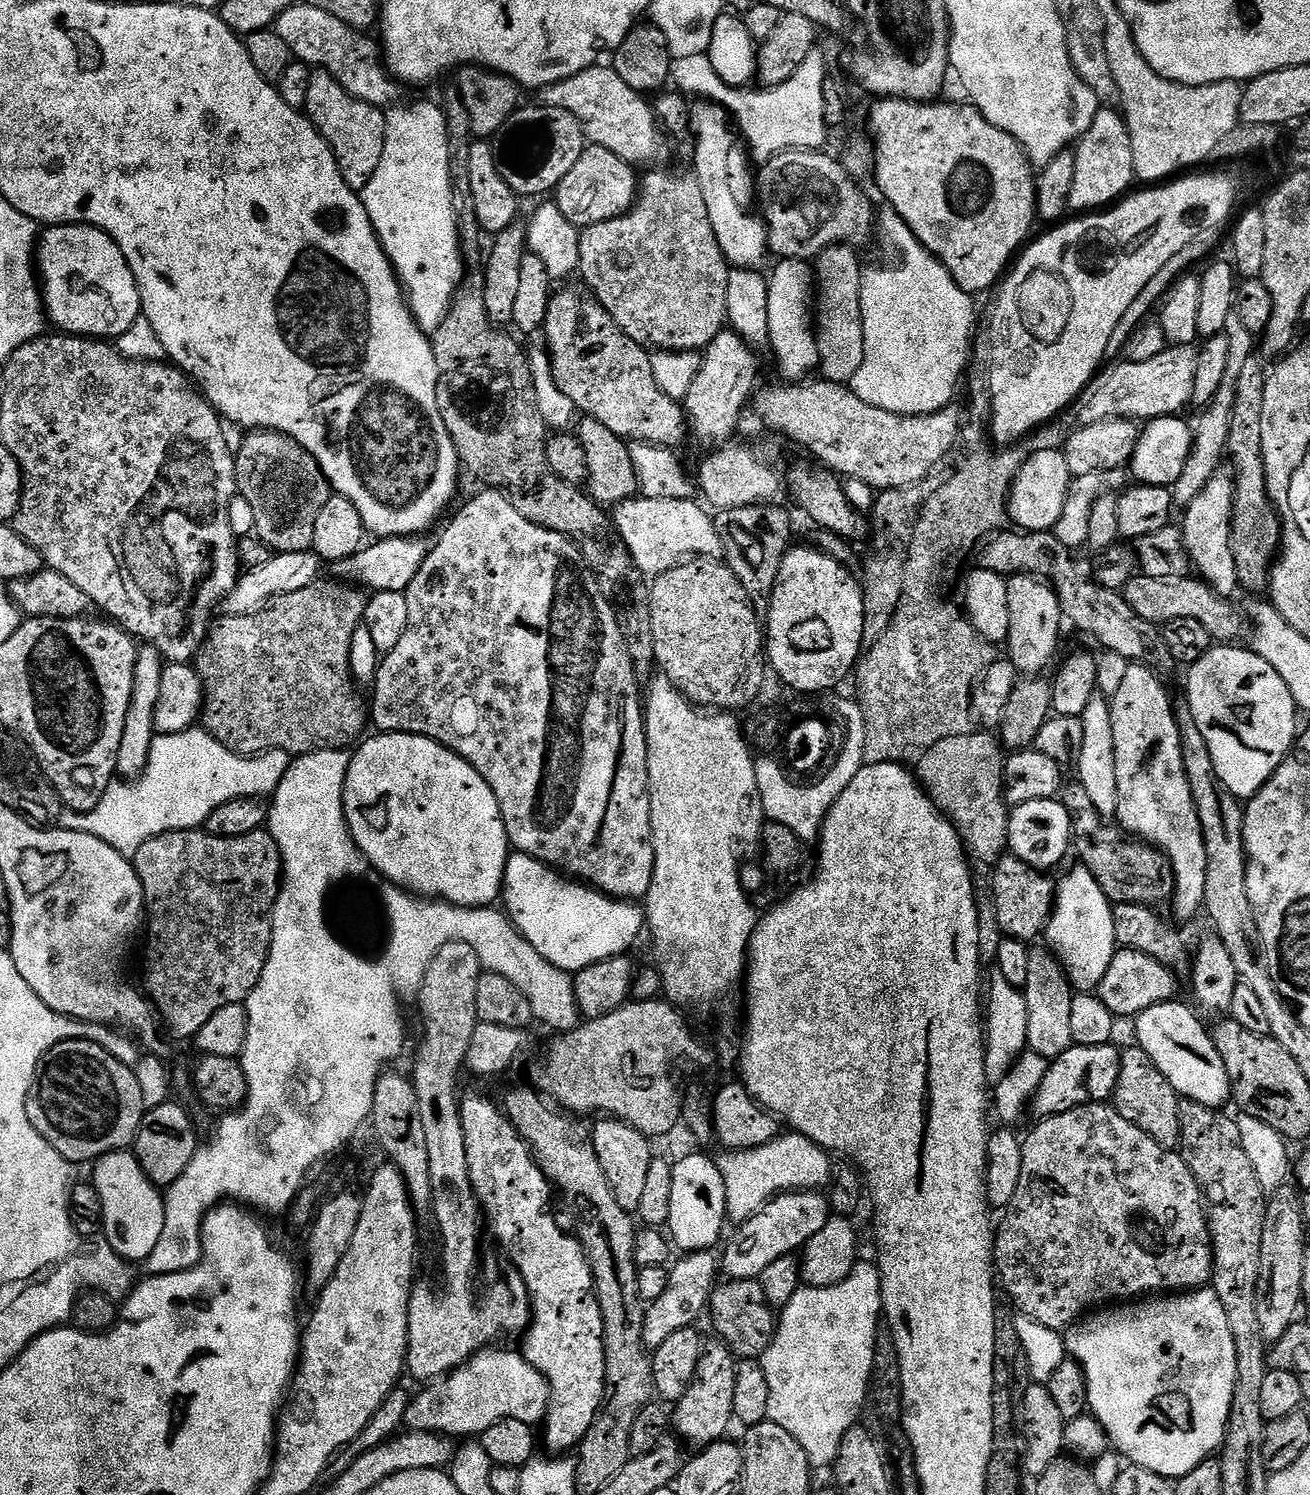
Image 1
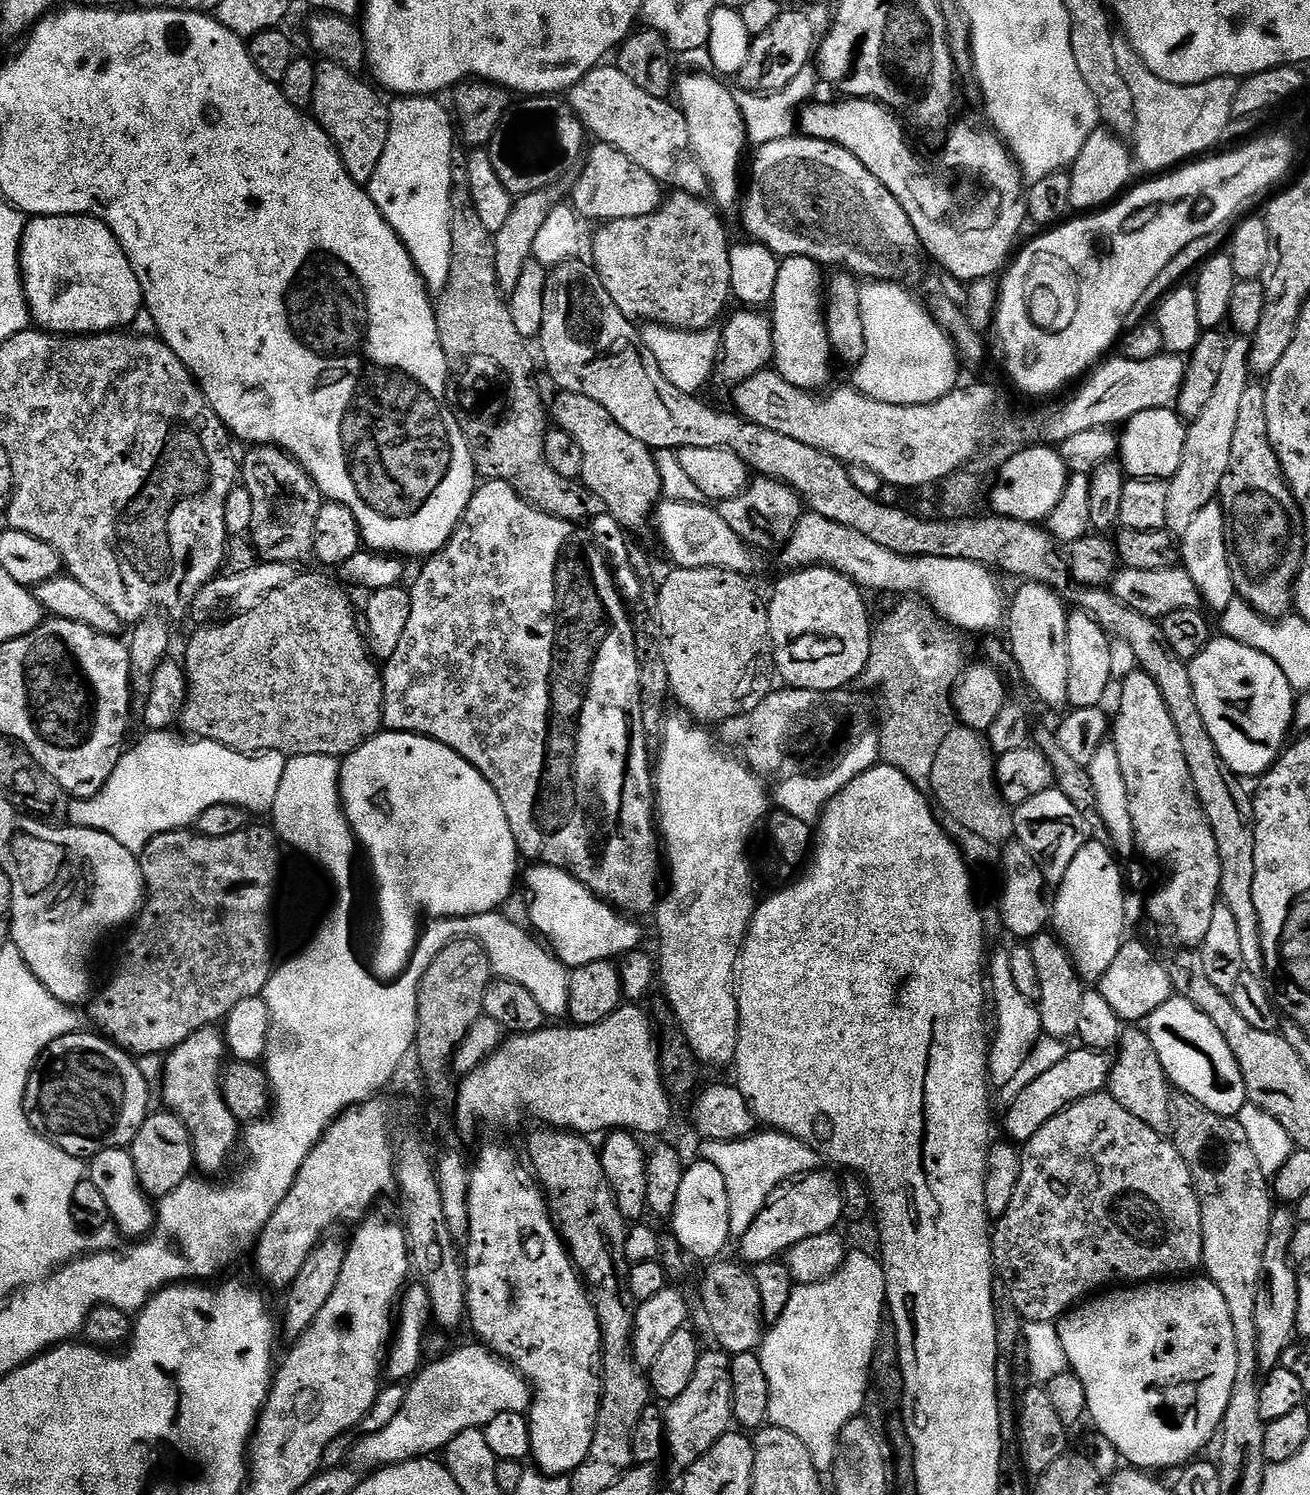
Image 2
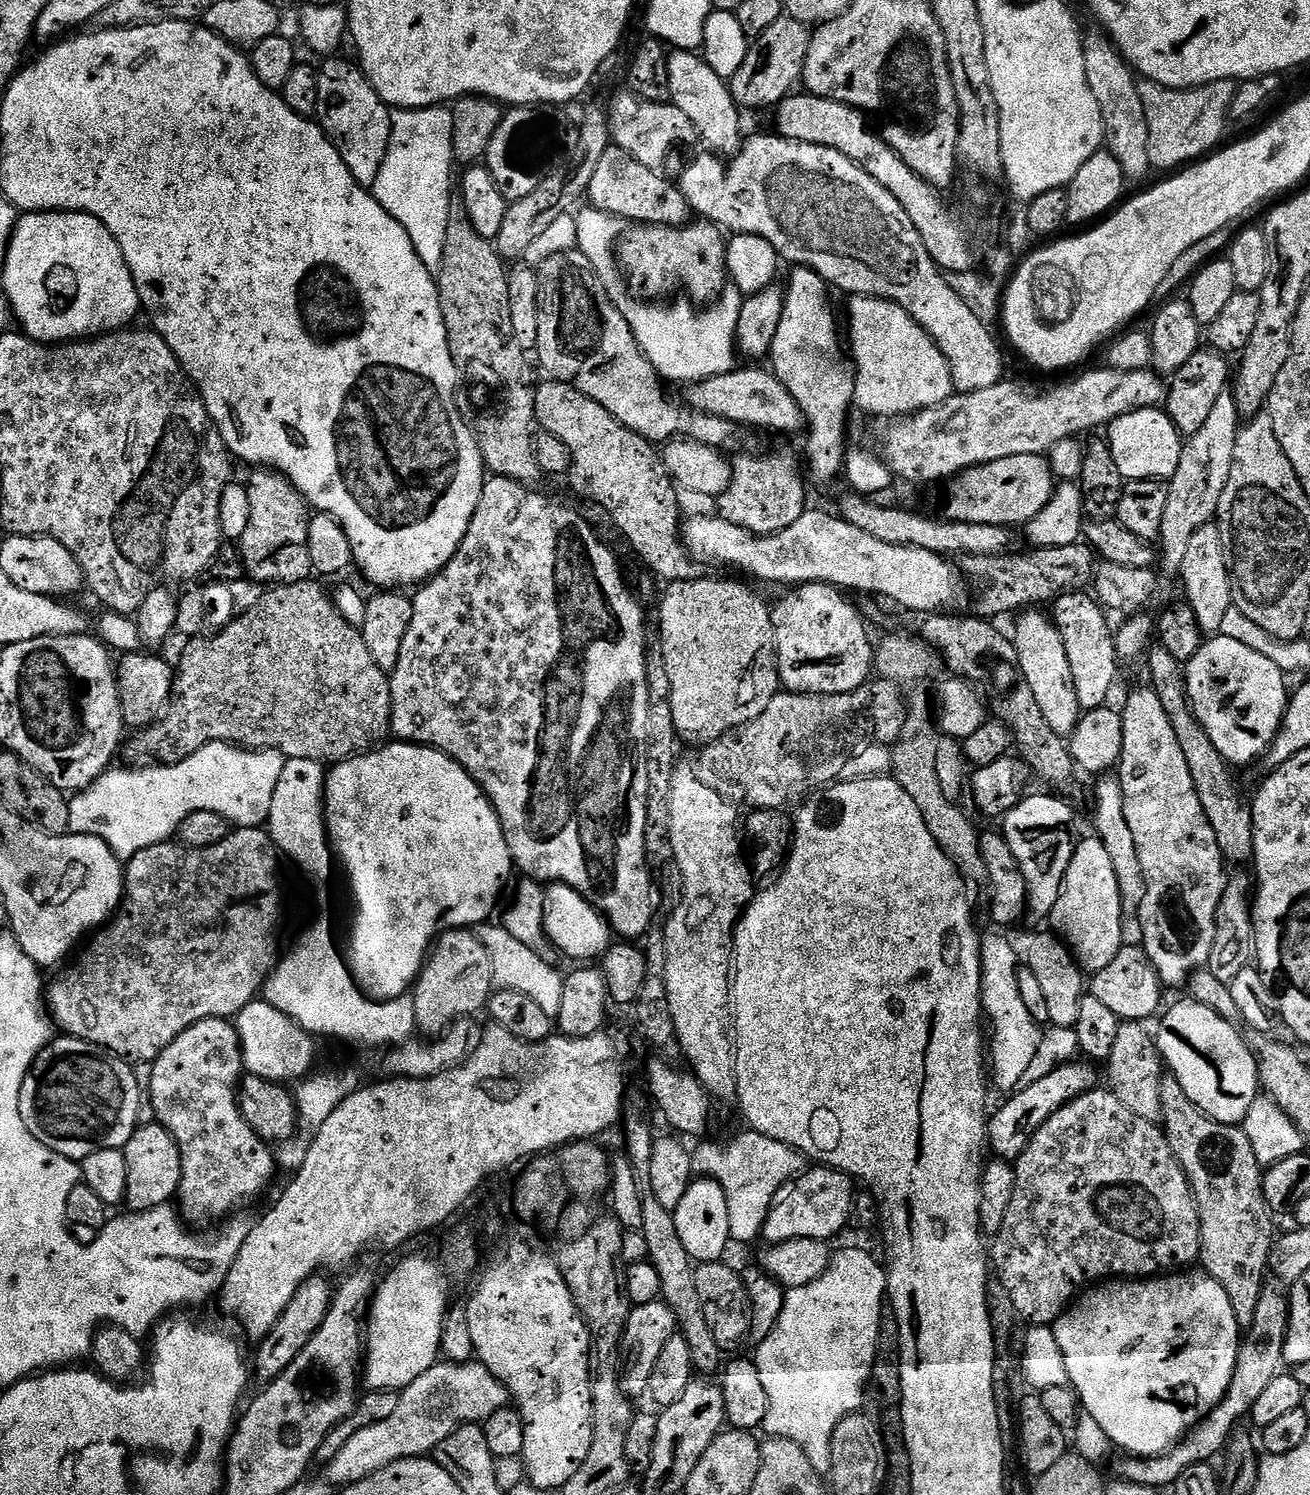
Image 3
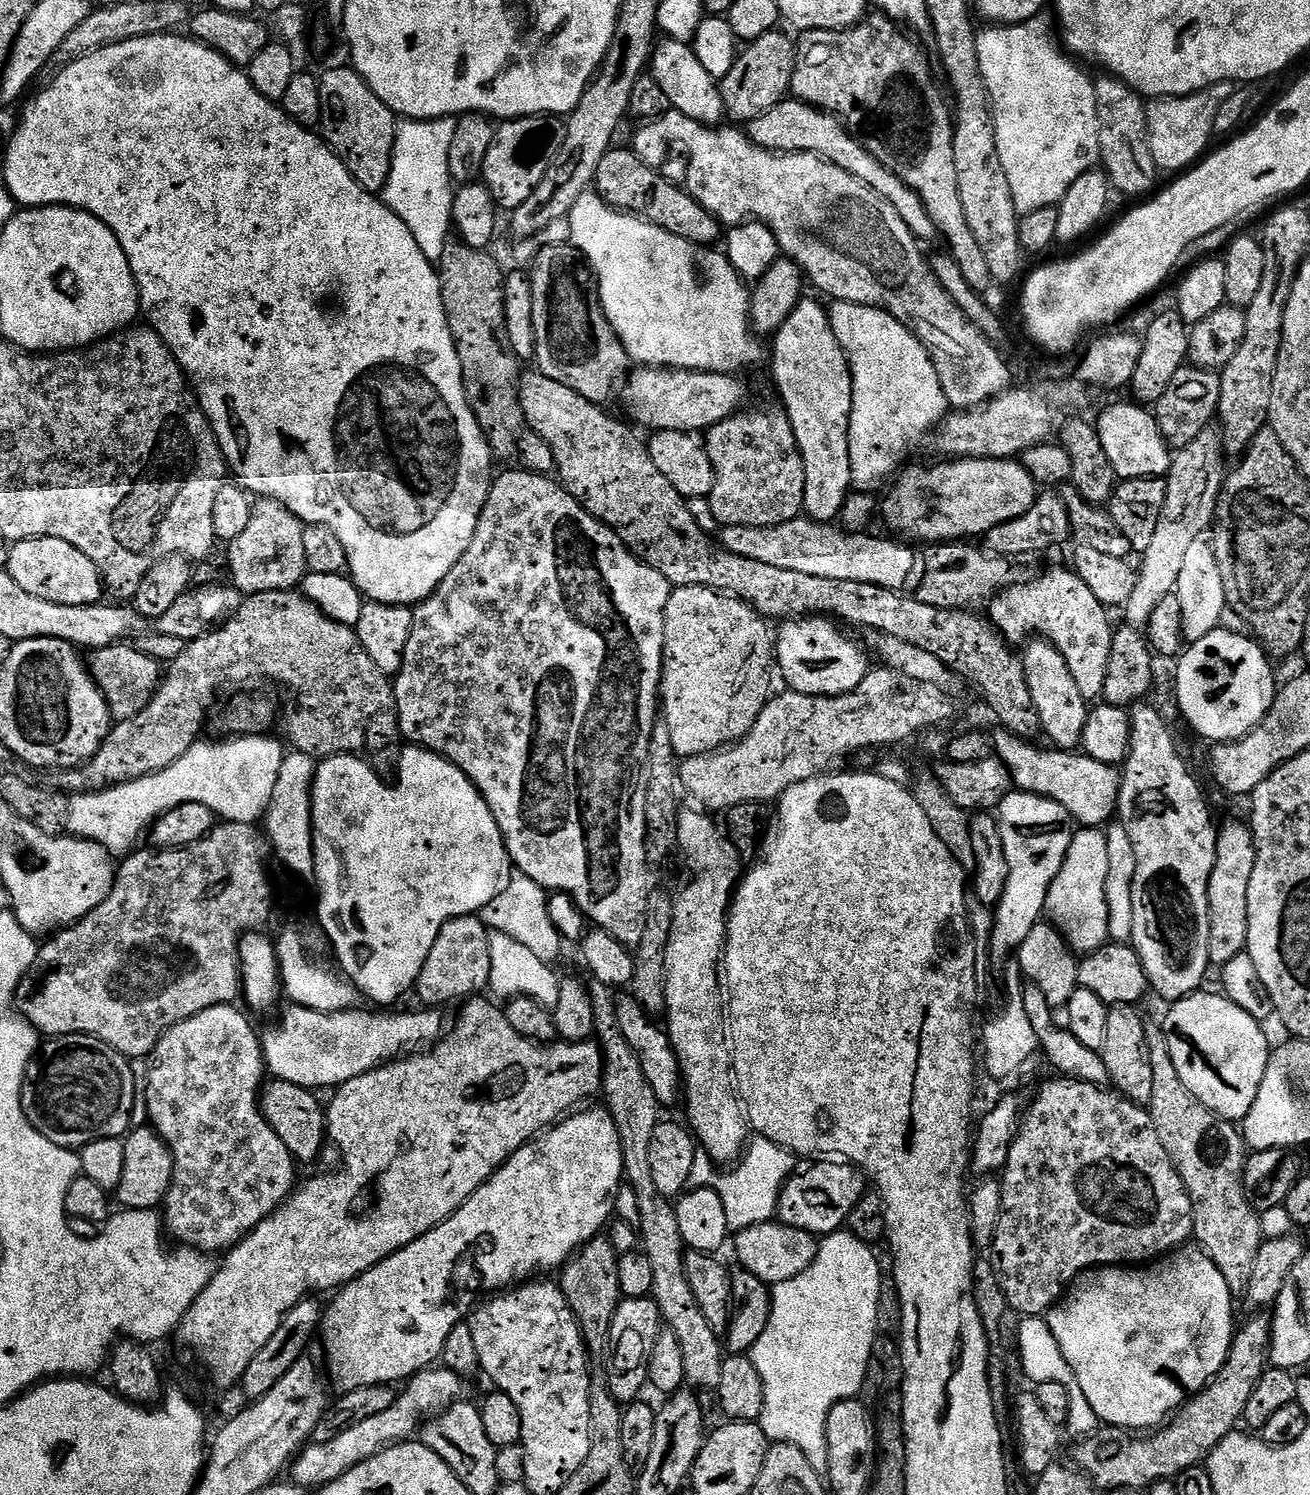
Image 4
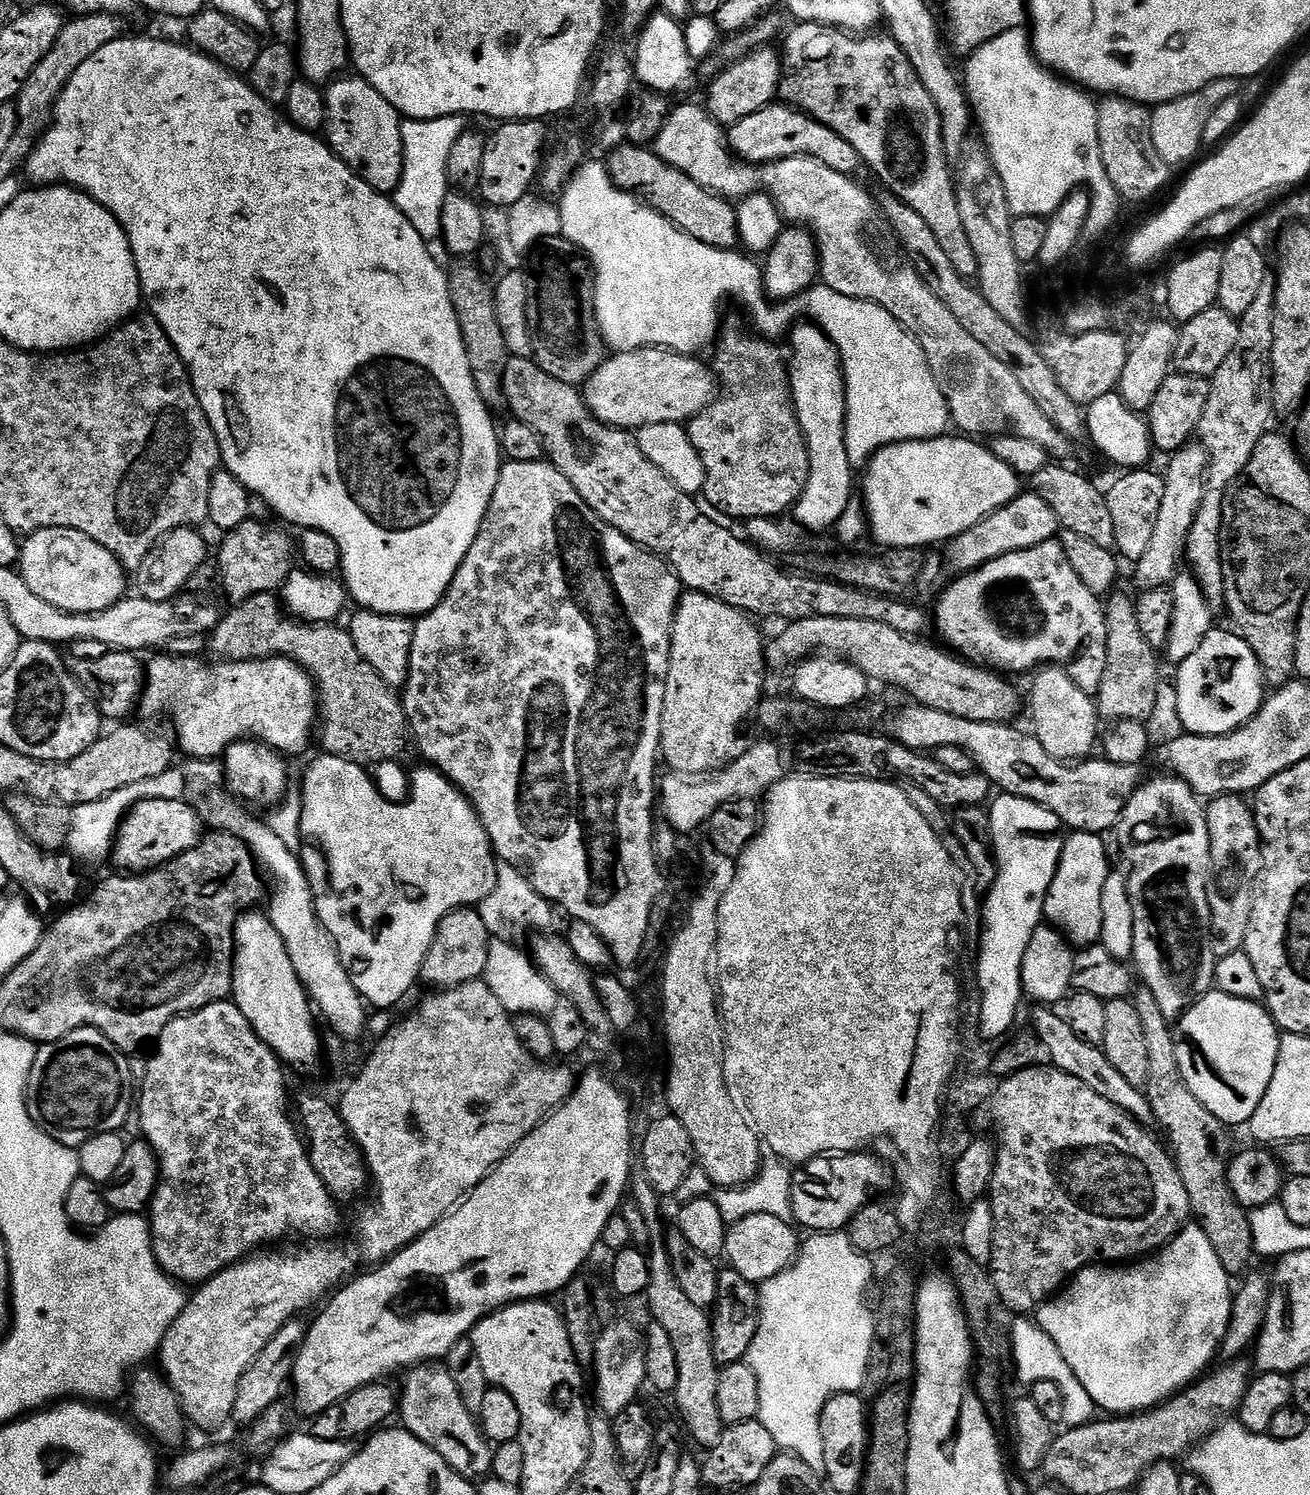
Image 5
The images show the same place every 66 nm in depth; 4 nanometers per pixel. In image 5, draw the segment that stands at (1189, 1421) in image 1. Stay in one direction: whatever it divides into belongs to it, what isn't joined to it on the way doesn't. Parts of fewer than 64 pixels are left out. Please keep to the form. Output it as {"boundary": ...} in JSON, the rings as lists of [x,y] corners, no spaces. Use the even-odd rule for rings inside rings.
{"boundary":[[[1189,1226],[1177,1234],[1170,1243],[1165,1244],[1159,1252],[1139,1262],[1132,1262],[1127,1266],[1089,1266],[1082,1269],[1072,1277],[1067,1287],[1055,1299],[1038,1309],[1034,1320],[1038,1327],[1056,1343],[1062,1358],[1066,1358],[1068,1369],[1078,1378],[1086,1394],[1090,1394],[1097,1409],[1104,1411],[1105,1408],[1108,1411],[1105,1413],[1108,1414],[1140,1414],[1145,1410],[1152,1410],[1163,1405],[1185,1391],[1189,1385],[1199,1381],[1209,1371],[1208,1363],[1214,1358],[1217,1359],[1220,1346],[1224,1342],[1224,1335],[1228,1332],[1228,1323],[1232,1313],[1234,1284],[1228,1280],[1231,1280],[1230,1273],[1224,1269],[1222,1262],[1218,1262],[1218,1254],[1214,1254],[1214,1246],[1210,1246],[1210,1238],[1206,1238],[1206,1234],[1200,1227]]]}

